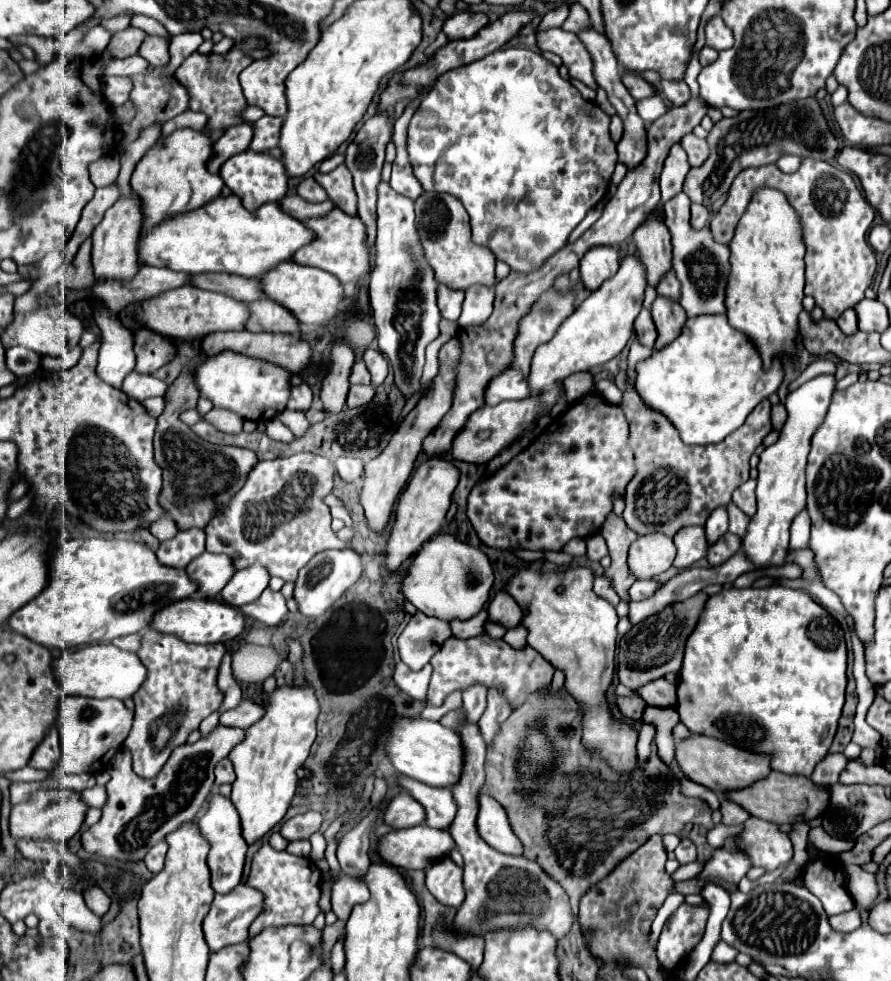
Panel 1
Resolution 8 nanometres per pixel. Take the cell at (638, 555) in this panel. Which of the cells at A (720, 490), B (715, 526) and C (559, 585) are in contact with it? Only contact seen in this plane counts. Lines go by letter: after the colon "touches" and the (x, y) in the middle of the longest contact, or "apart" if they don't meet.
A: touches (656, 531)
B: apart
C: apart

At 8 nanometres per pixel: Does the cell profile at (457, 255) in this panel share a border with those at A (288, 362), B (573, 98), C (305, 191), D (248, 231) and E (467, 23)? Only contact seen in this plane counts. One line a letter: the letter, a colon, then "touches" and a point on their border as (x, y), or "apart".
A: apart
B: touches (468, 220)
C: apart
D: apart
E: apart

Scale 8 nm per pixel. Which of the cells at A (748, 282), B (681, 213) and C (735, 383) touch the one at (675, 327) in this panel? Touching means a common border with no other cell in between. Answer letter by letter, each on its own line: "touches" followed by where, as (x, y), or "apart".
A: apart
B: touches (683, 309)
C: touches (673, 339)

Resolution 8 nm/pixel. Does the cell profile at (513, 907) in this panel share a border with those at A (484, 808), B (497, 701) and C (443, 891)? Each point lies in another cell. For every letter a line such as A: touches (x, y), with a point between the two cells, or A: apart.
A: touches (483, 838)
B: touches (481, 733)
C: touches (463, 888)

